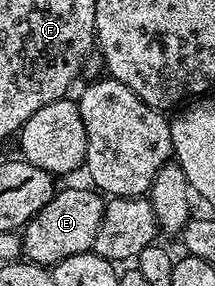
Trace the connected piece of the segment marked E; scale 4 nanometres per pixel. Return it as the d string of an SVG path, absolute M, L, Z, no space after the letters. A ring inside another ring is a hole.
M72 186L69 190L57 189L50 201L23 227L24 254L27 261L37 266L51 268L66 256L86 254L92 250L94 240L98 236L98 228L102 224L105 199L95 189L79 190Z

